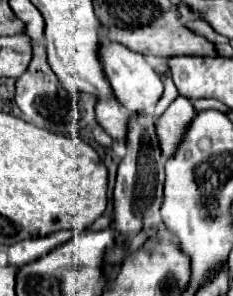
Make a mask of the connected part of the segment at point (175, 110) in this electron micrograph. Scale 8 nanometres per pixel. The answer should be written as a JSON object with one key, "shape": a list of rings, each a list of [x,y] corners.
{"shape":[[[177,96],[167,108],[167,112],[155,120],[159,132],[159,146],[165,158],[171,158],[175,154],[175,148],[183,140],[183,132],[187,124],[193,120],[193,116],[195,116],[193,104],[187,98]]]}

